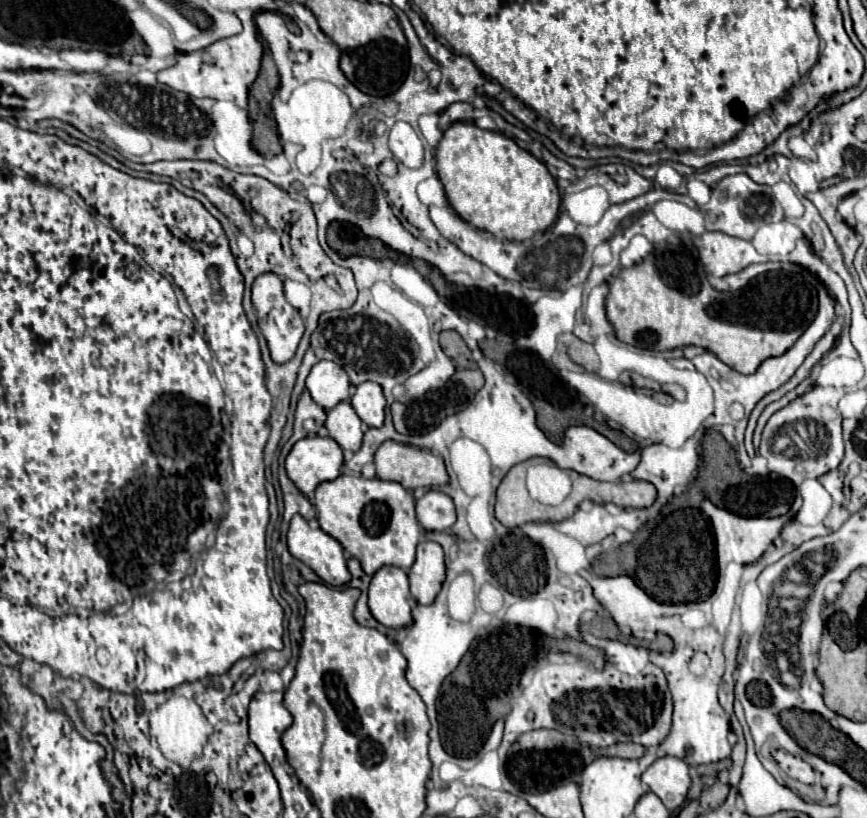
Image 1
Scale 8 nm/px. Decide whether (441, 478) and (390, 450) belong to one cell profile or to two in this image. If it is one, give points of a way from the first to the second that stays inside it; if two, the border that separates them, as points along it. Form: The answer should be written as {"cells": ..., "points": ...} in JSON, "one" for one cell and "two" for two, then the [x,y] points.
{"cells":"one","points":[[414,465]]}

